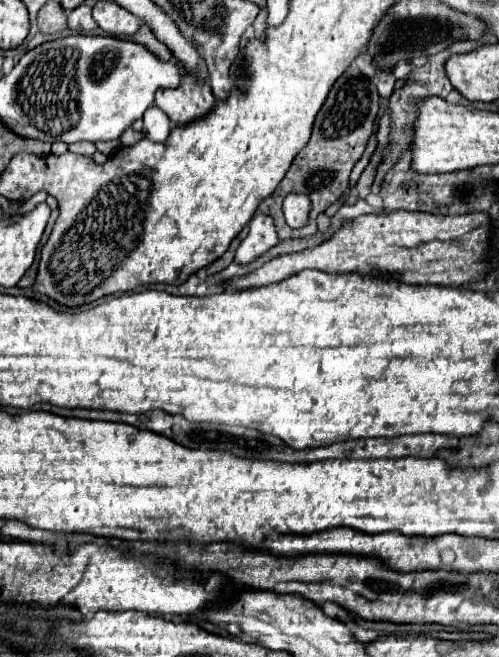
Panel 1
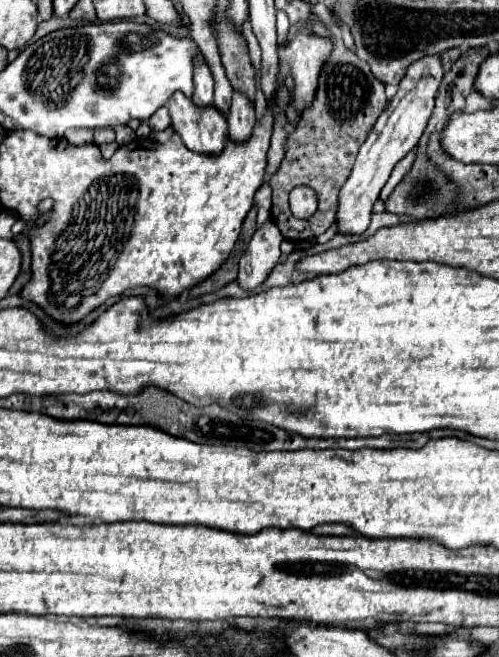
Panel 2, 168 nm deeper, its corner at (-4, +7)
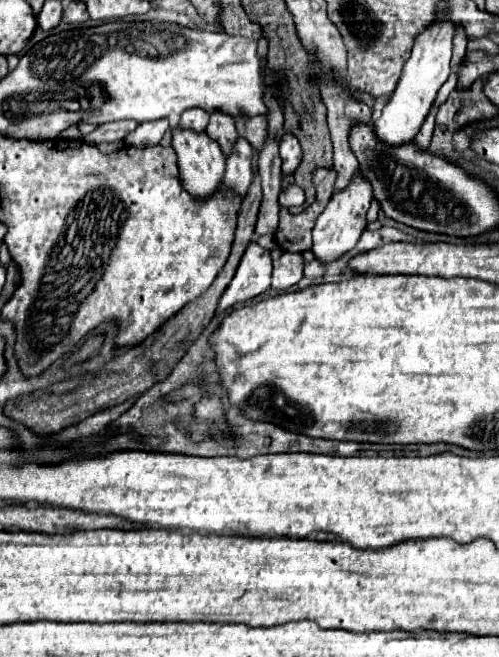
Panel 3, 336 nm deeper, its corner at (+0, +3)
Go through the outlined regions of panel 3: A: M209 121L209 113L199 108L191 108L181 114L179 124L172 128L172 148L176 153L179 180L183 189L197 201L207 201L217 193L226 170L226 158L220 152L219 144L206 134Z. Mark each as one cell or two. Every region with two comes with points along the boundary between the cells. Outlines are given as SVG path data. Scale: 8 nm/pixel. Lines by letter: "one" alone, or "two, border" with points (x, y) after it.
A: two, border (175, 127), (190, 130), (205, 132)

